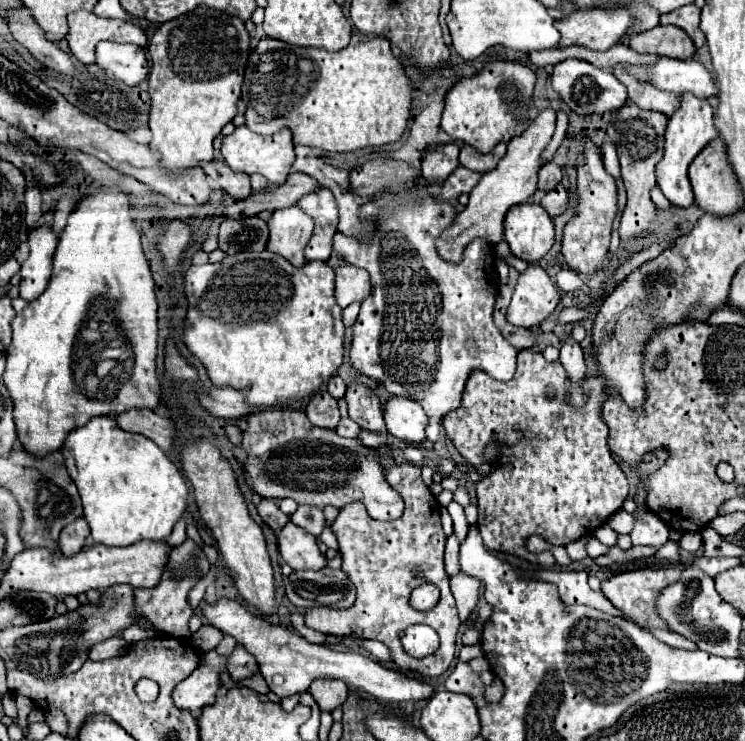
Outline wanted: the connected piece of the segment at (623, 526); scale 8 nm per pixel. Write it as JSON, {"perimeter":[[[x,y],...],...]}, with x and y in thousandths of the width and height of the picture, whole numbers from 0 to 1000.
{"perimeter":[[[834,687],[821,696],[821,702],[816,702],[816,709],[830,721],[846,721],[851,710],[851,696]]]}

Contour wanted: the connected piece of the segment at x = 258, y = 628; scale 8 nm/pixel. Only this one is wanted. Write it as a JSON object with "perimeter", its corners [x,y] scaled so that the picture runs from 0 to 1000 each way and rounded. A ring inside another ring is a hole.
{"perimeter":[[[295,807],[287,815],[271,810],[266,823],[287,848],[317,861],[317,866],[325,869],[344,888],[344,893],[349,899],[349,910],[354,912],[360,928],[368,937],[373,937],[376,942],[411,934],[416,928],[416,923],[427,915],[459,918],[470,928],[494,934],[497,939],[502,939],[505,945],[510,945],[515,950],[569,945],[569,942],[577,942],[583,934],[577,923],[548,915],[548,912],[499,891],[497,885],[489,885],[481,877],[456,880],[440,869],[419,869],[419,866],[408,864],[403,856],[387,850],[384,845],[370,845],[370,842],[352,837],[349,831],[336,829],[322,812],[317,812],[311,807]]]}

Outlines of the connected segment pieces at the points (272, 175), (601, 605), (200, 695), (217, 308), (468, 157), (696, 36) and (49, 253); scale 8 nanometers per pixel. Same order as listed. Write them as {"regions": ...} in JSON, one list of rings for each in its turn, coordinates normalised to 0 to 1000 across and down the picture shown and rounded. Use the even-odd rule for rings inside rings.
{"regions":[[[[319,170],[309,184],[301,186],[298,211],[301,211],[301,219],[314,232],[328,232],[328,235],[344,232],[344,235],[352,235],[365,248],[379,248],[384,238],[389,235],[397,208],[395,208],[395,194],[392,194],[392,181],[384,173],[368,184],[346,184],[333,170]]],[[[694,768],[694,772],[702,780],[719,780],[744,788],[749,794],[752,810],[762,818],[765,815],[789,815],[789,818],[797,818],[821,831],[832,831],[832,826],[824,823],[824,818],[808,799],[792,796],[792,791],[787,785],[787,780],[789,780],[787,771],[719,769],[719,772],[714,772],[714,769]]],[[[290,877],[274,880],[274,896],[268,896],[250,918],[234,928],[234,950],[255,961],[282,953],[295,931],[298,904],[303,904],[303,885],[293,883]]],[[[362,337],[344,345],[303,345],[293,356],[255,359],[247,389],[252,402],[247,462],[252,472],[268,483],[287,521],[336,524],[330,540],[344,551],[381,551],[384,543],[416,537],[459,494],[462,464],[448,459],[448,364],[440,354],[413,351],[408,359],[395,359]]],[[[671,194],[666,202],[655,205],[655,208],[647,208],[642,202],[636,202],[634,197],[620,197],[617,202],[617,221],[623,227],[631,227],[636,232],[655,232],[655,229],[663,229],[663,224],[668,224],[668,219],[674,216],[674,211],[679,208],[679,194]]],[[[923,5],[923,8],[915,8],[915,11],[905,13],[905,16],[889,19],[886,32],[905,32],[905,35],[915,38],[929,51],[934,65],[940,65],[948,57],[945,46],[937,38],[937,32],[940,32],[940,11],[934,5]]],[[[54,305],[54,308],[40,310],[38,316],[40,343],[30,354],[30,364],[27,364],[27,372],[30,372],[27,399],[30,402],[46,405],[64,386],[75,327],[78,324],[75,324],[70,305]]]]}

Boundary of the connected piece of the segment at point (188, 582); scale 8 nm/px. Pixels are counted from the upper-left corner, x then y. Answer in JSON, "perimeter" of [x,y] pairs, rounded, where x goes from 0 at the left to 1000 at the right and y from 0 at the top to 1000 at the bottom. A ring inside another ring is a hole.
{"perimeter":[[[250,726],[242,737],[234,737],[226,745],[226,756],[223,756],[223,764],[217,769],[217,780],[215,780],[212,791],[185,794],[180,799],[183,829],[188,834],[199,834],[212,853],[228,856],[228,858],[242,861],[242,864],[255,861],[258,853],[252,848],[252,837],[260,831],[260,823],[252,815],[252,799],[268,785],[268,780],[274,780],[279,775],[279,769],[282,769],[282,758],[279,758],[274,742],[258,726]]]}

